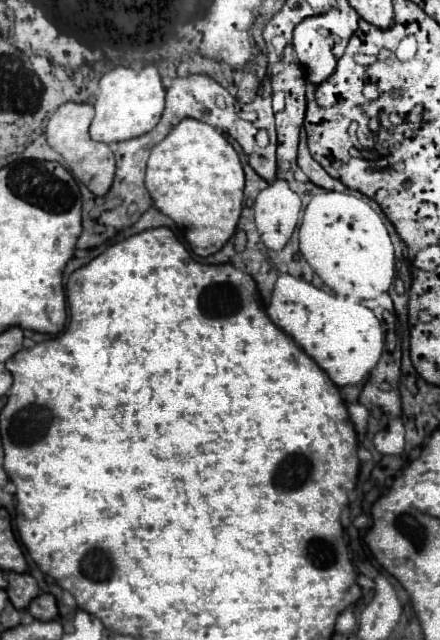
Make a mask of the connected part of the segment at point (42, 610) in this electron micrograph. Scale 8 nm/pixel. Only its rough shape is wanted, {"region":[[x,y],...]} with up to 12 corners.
{"region":[[41,593],[29,603],[29,611],[39,621],[59,617],[57,601]]}

